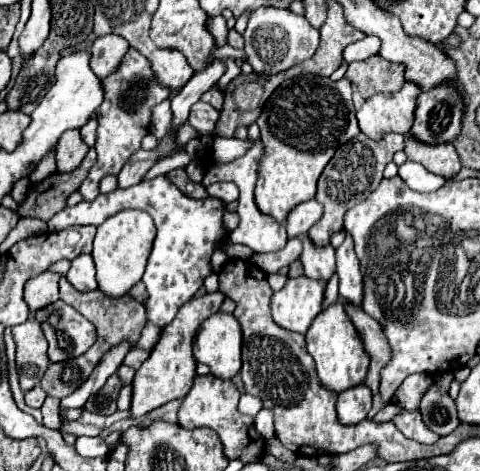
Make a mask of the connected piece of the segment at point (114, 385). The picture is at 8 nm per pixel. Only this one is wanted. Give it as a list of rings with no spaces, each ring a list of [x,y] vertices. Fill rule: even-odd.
[[[112,374],[108,378],[108,382],[102,386],[102,390],[98,394],[94,394],[94,398],[88,398],[86,402],[86,410],[88,412],[94,412],[94,414],[114,414],[116,412],[116,398],[118,398],[118,392],[122,388],[122,382],[116,374]]]

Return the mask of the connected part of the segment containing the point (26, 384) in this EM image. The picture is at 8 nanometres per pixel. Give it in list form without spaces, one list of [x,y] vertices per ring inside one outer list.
[[[34,318],[12,328],[16,342],[16,368],[20,376],[20,388],[24,392],[32,390],[44,376],[50,360],[46,356],[48,344]]]

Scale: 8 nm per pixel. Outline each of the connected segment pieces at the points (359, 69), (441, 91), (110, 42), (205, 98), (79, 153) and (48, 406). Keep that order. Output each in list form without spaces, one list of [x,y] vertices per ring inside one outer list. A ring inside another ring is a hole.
[[[370,56],[362,62],[352,62],[348,66],[346,78],[358,86],[364,98],[378,92],[396,92],[405,83],[405,66],[388,62],[382,56]]]
[[[444,82],[420,94],[416,120],[410,130],[414,138],[430,144],[452,142],[460,130],[464,98],[454,82]]]
[[[106,34],[106,36],[96,38],[96,42],[90,48],[92,70],[100,78],[106,78],[108,74],[116,72],[118,66],[122,64],[122,58],[124,58],[128,48],[130,48],[130,44],[118,34]]]
[[[210,88],[206,94],[202,94],[202,102],[212,104],[218,112],[222,112],[222,104],[224,104],[224,94],[218,88]]]
[[[80,128],[66,130],[66,134],[62,134],[62,138],[58,140],[58,146],[56,146],[58,172],[70,172],[70,170],[78,168],[82,158],[86,156],[86,152],[88,152],[88,146],[82,142]]]
[[[47,396],[44,404],[41,407],[43,417],[43,425],[53,429],[59,430],[62,424],[59,415],[60,400],[51,396]]]

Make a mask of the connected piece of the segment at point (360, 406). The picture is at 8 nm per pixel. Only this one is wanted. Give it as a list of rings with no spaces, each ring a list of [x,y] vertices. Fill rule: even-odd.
[[[364,384],[354,386],[354,390],[346,390],[346,392],[338,394],[338,404],[336,404],[338,422],[340,424],[358,424],[368,416],[370,406],[372,406],[370,390]]]

